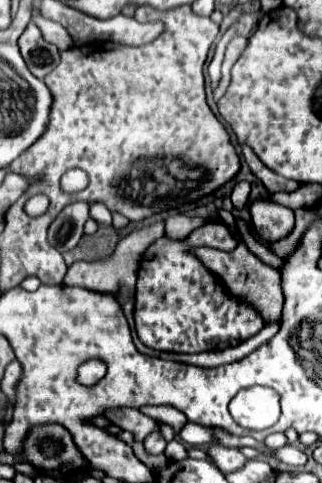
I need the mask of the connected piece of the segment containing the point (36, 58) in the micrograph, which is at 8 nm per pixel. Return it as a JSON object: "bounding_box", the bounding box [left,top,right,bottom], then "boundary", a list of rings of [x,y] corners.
{"bounding_box":[19,21,59,79],"boundary":[[[33,21],[19,37],[19,49],[29,71],[39,79],[43,79],[47,73],[51,73],[57,67],[59,49],[41,37],[41,31]]]}

